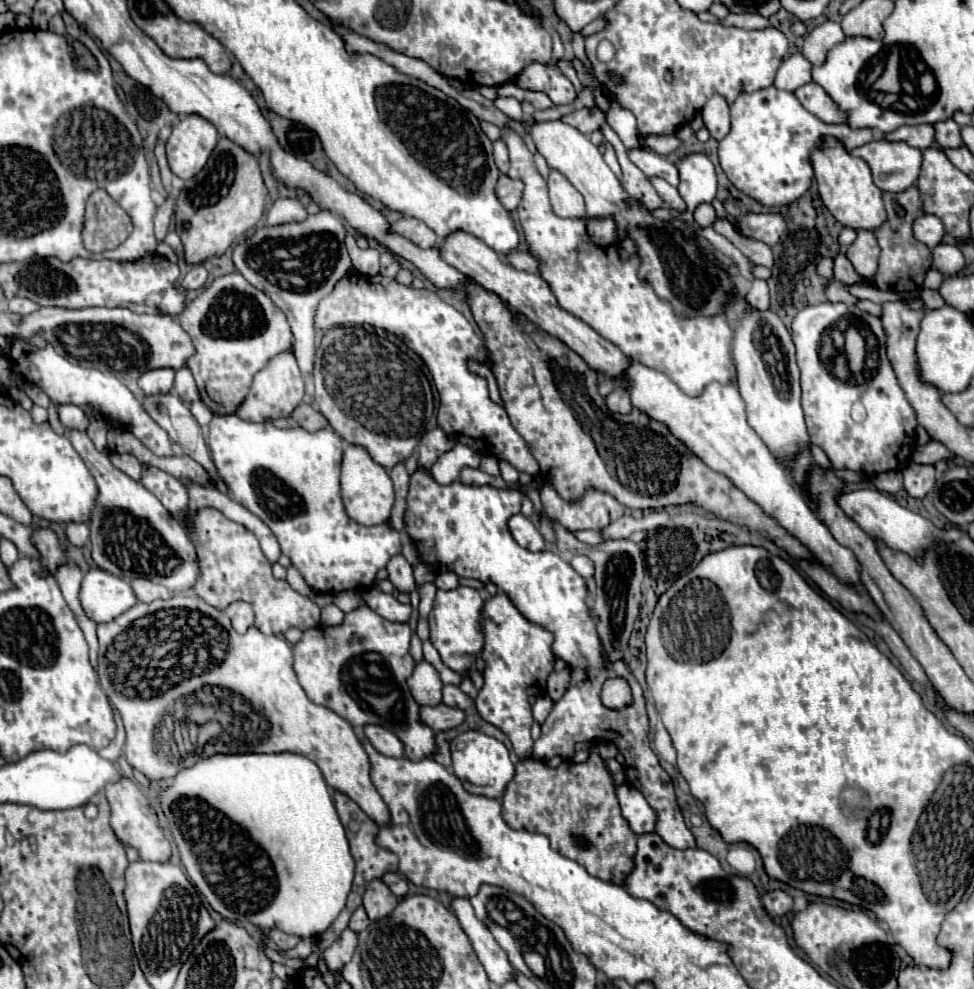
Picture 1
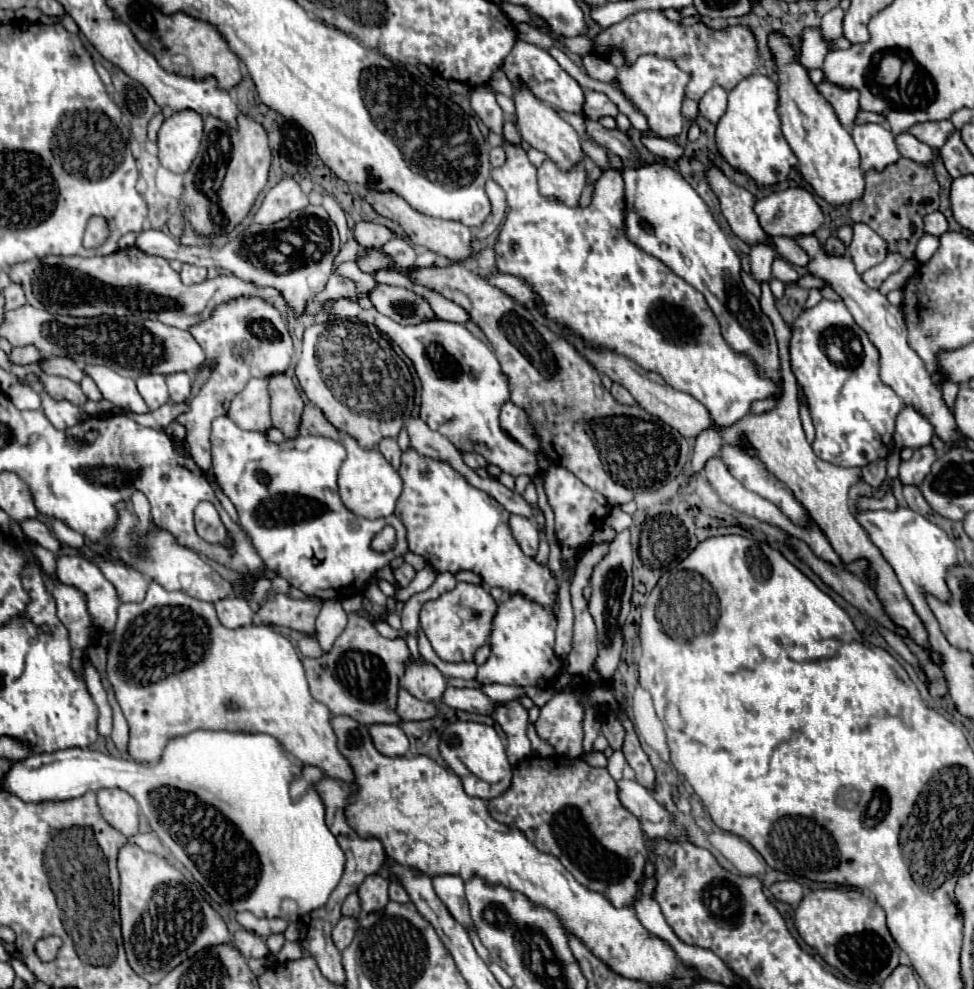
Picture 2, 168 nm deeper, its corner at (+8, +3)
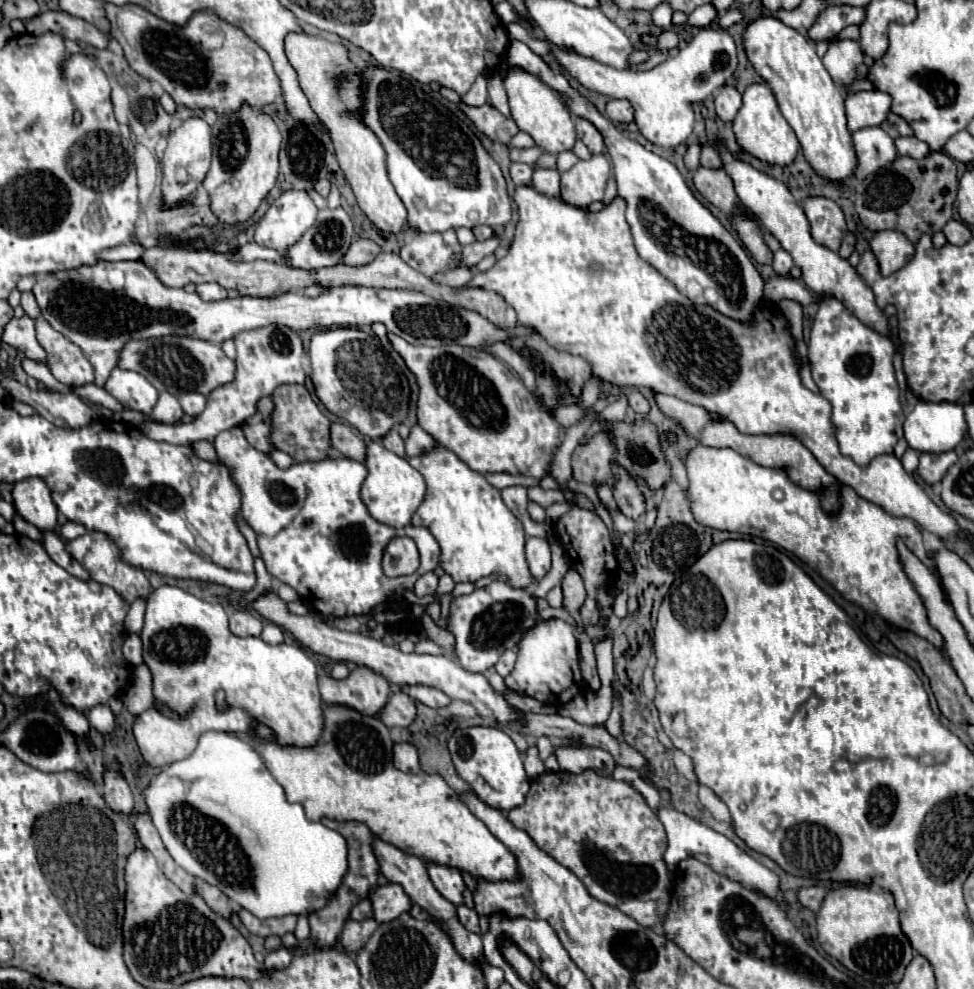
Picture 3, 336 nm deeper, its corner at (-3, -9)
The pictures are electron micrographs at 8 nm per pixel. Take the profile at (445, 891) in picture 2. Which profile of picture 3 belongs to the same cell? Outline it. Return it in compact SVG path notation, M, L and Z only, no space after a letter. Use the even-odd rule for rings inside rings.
M428 863L428 875L434 883L434 887L438 889L438 893L448 899L450 903L454 903L456 907L464 905L464 879L462 879L462 873L458 869L452 869L452 867L442 867L442 865L434 865L434 863Z

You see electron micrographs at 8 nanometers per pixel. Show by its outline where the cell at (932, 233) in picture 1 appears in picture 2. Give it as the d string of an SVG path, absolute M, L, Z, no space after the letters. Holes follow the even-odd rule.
M935 211L935 213L931 213L931 215L925 217L925 233L939 237L947 229L949 229L949 223L947 223L947 219L945 219L945 215L941 211Z

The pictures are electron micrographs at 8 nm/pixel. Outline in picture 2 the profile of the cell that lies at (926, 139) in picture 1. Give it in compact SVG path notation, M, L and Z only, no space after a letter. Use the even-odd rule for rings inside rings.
M929 121L929 123L919 123L909 129L911 135L915 135L919 141L927 143L933 149L941 149L941 145L947 141L947 137L955 131L951 121Z

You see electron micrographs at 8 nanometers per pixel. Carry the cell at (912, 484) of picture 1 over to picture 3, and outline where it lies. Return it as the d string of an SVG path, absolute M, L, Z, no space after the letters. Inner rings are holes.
M946 451L946 453L922 453L920 455L920 467L918 467L918 475L924 483L934 485L940 483L944 473L956 463L956 453L954 451Z

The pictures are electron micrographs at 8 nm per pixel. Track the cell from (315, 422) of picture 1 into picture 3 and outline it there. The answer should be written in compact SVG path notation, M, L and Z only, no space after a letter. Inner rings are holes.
M342 421L330 425L330 445L338 449L344 457L350 457L354 461L364 461L366 457L366 445L362 435Z

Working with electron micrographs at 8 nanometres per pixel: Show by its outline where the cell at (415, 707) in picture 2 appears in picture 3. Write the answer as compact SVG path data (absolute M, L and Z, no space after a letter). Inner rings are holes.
M394 691L388 705L380 713L380 721L388 727L408 727L416 719L416 703L402 691Z

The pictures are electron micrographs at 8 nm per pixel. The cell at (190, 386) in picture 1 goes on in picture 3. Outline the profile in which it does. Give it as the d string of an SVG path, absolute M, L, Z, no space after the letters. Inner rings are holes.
M196 391L178 395L178 401L180 401L184 413L188 413L188 415L192 415L192 417L200 415L200 413L204 411L204 407L206 407L206 397L204 397L202 393L196 393Z

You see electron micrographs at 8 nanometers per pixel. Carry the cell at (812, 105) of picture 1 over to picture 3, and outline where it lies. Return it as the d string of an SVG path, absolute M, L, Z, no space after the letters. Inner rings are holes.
M860 91L848 93L846 97L846 115L848 129L854 133L862 127L880 125L890 113L890 97L880 91Z

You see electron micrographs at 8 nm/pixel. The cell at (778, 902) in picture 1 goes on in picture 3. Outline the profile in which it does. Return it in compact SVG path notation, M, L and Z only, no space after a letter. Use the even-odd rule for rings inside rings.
M806 887L806 889L798 891L798 901L802 907L816 913L820 909L820 901L824 899L824 895L826 895L826 891L820 887Z

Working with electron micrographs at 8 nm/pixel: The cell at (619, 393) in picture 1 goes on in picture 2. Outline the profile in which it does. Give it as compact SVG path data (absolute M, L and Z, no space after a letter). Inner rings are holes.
M613 383L611 395L613 395L619 403L623 403L623 405L633 405L633 403L635 403L635 399L631 397L631 393L629 393L623 385L619 385L619 383Z

